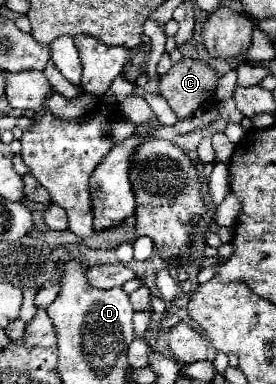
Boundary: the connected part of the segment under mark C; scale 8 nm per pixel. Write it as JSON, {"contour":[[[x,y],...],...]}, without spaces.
{"contour":[[[183,58],[175,62],[167,74],[161,76],[159,92],[165,96],[177,118],[185,120],[193,118],[201,106],[211,104],[219,78],[221,76],[209,64],[193,58]]]}

